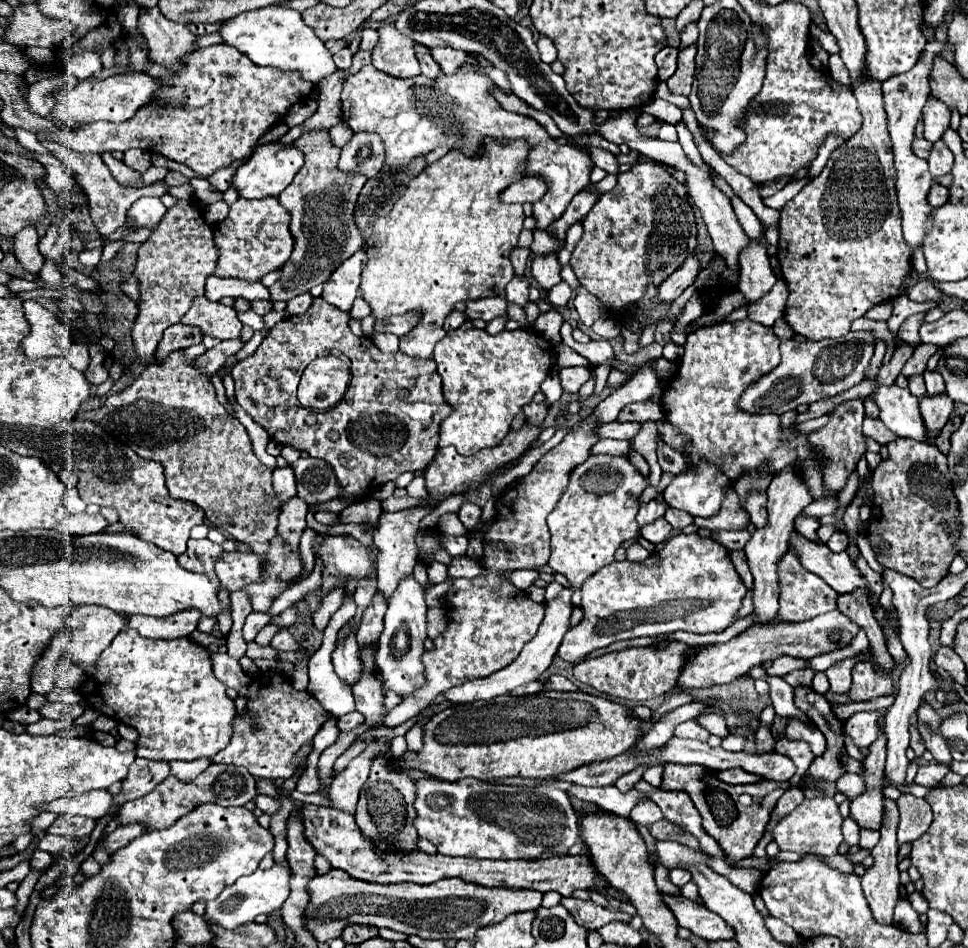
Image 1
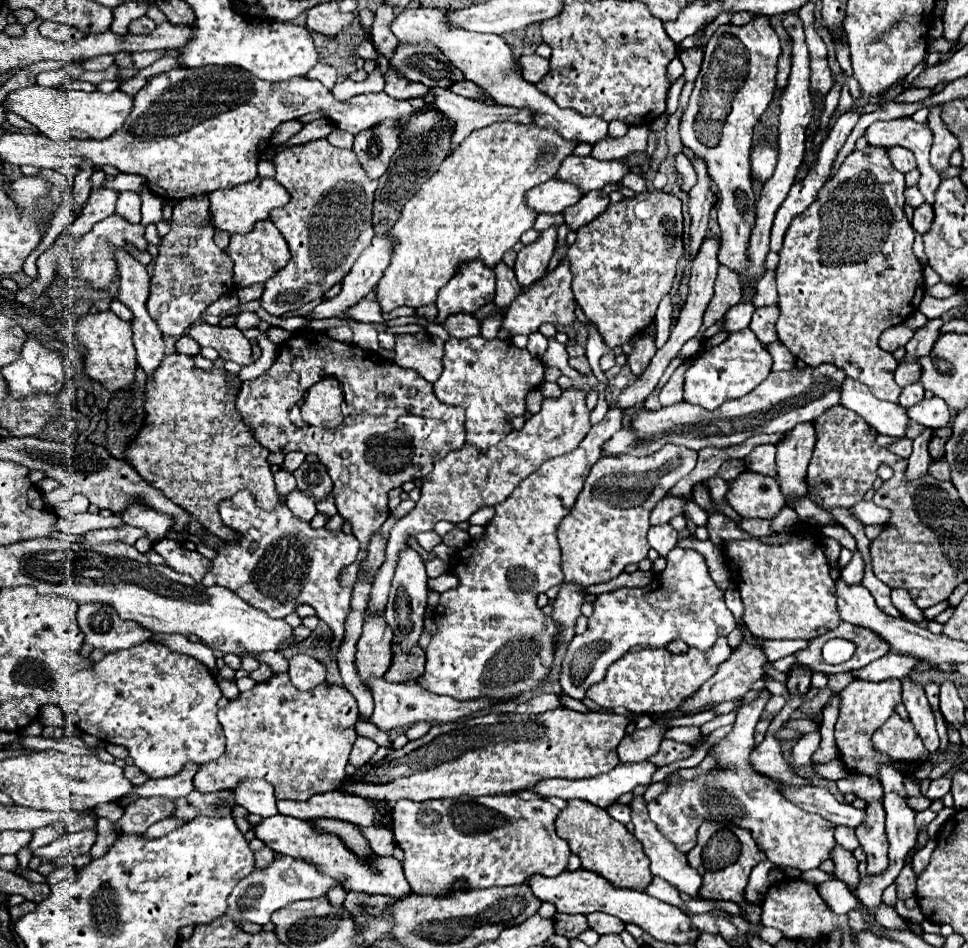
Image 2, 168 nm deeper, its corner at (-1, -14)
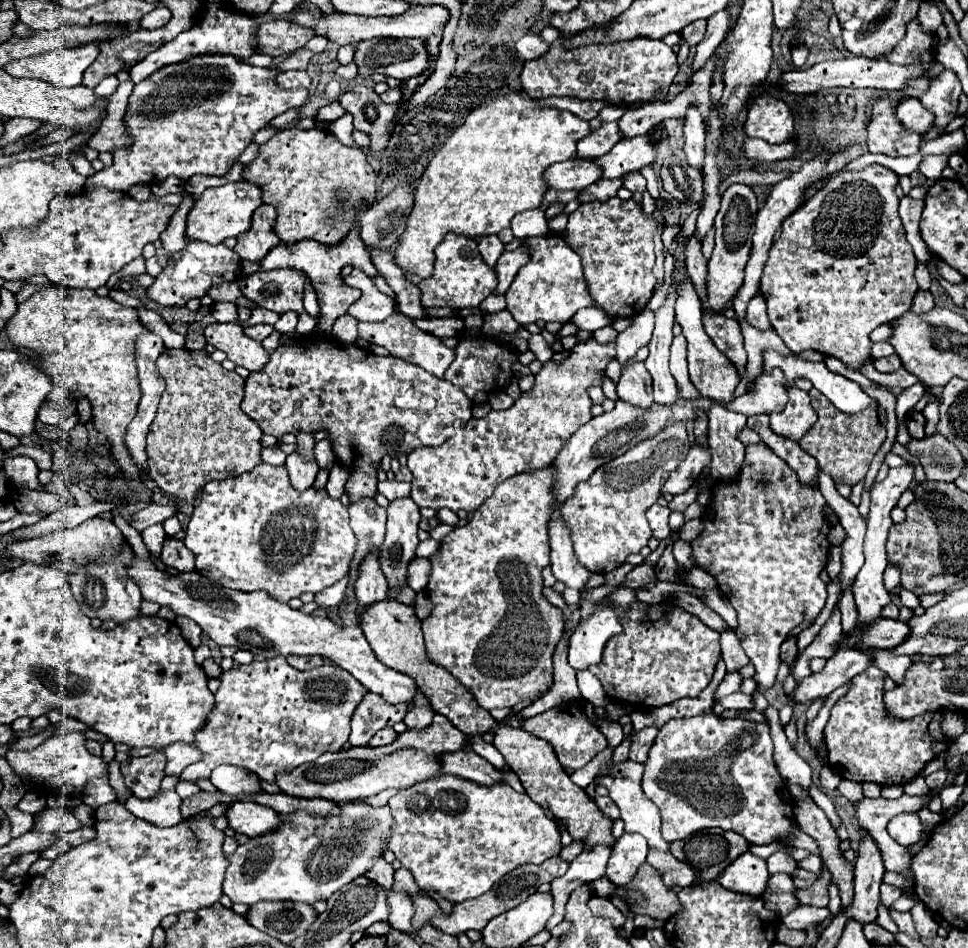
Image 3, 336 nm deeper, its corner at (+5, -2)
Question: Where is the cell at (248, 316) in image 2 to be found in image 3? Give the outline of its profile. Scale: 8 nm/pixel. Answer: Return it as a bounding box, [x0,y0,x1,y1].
[212,302,238,322]

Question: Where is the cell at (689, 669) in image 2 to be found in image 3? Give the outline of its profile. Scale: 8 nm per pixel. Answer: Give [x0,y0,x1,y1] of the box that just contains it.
[590,602,720,706]

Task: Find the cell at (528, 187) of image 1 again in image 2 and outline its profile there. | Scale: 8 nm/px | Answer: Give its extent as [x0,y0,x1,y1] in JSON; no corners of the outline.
[526,178,584,214]

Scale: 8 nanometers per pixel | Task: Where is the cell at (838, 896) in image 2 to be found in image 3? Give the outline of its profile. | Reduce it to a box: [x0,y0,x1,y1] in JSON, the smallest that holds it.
[798,856,824,878]

